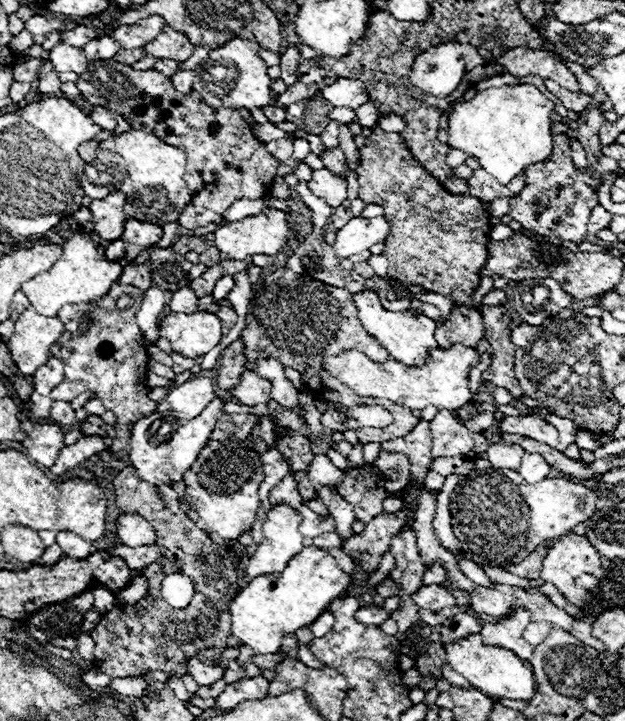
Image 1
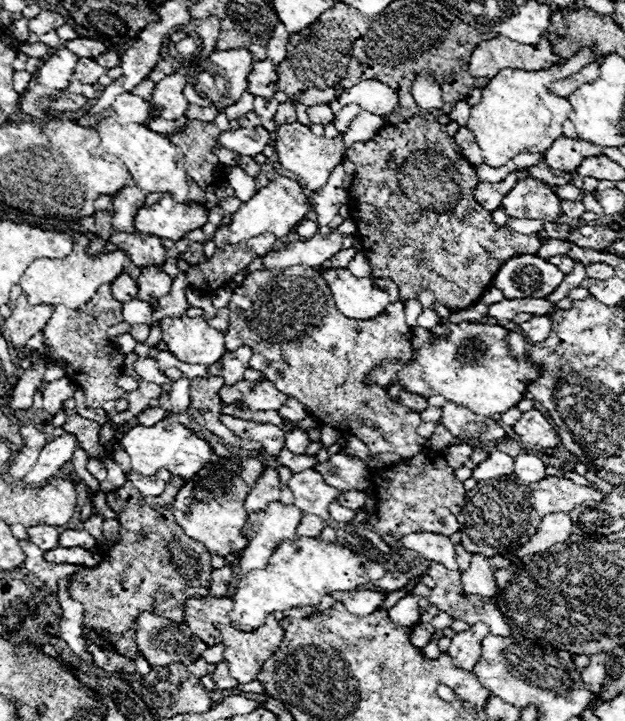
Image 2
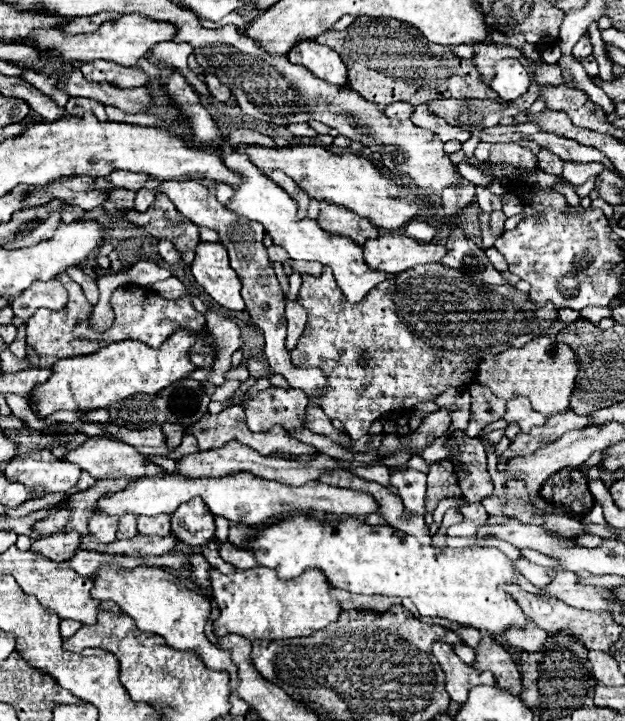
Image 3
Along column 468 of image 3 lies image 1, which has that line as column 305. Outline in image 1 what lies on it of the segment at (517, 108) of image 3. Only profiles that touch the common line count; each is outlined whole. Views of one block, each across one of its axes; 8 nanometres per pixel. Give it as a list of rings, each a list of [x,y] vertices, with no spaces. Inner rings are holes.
[[[312,96],[288,106],[286,118],[288,122],[294,122],[300,128],[304,128],[308,134],[322,134],[326,124],[330,122],[330,112],[332,104],[324,102],[324,98],[320,96]]]

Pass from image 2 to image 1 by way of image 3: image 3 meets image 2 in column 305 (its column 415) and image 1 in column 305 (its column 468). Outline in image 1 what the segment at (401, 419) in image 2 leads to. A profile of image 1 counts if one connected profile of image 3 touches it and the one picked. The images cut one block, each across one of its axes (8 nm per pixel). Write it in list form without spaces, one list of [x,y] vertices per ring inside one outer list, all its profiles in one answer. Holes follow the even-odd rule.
[[[280,268],[264,278],[260,288],[254,288],[254,298],[248,304],[246,326],[242,330],[244,354],[248,362],[256,362],[260,358],[276,358],[284,366],[290,366],[300,372],[304,384],[318,394],[326,402],[340,402],[344,406],[382,406],[394,416],[394,422],[386,428],[358,429],[360,442],[386,442],[392,438],[400,438],[408,434],[418,418],[406,406],[400,406],[392,400],[376,400],[376,398],[356,398],[352,390],[348,390],[338,380],[332,380],[328,372],[322,370],[322,358],[340,354],[342,350],[358,348],[368,354],[368,358],[376,362],[388,360],[386,348],[370,336],[358,320],[358,308],[354,296],[344,288],[324,286],[324,282],[316,282],[314,278],[304,278],[288,268]]]

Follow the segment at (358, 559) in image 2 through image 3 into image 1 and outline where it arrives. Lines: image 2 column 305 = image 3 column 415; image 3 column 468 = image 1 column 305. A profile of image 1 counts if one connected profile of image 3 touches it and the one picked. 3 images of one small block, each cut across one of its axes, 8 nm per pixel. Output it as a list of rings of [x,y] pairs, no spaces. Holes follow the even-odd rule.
[[[304,548],[296,554],[280,574],[266,574],[254,578],[242,588],[230,602],[232,636],[240,638],[242,644],[250,646],[256,654],[280,652],[286,634],[294,634],[302,626],[310,626],[328,604],[338,598],[348,586],[348,574],[342,572],[336,560],[316,548]]]

